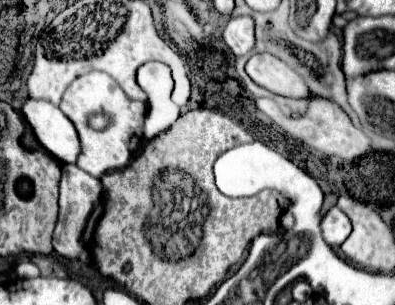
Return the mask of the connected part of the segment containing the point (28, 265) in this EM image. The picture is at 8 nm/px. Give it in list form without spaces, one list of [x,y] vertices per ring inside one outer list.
[[[24,261],[16,267],[19,278],[35,278],[40,275],[39,268],[31,261]]]

